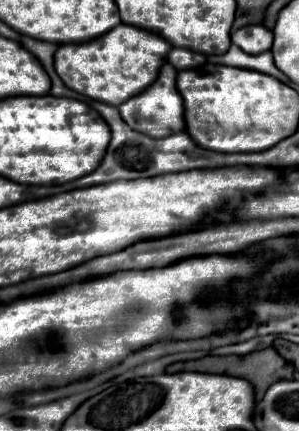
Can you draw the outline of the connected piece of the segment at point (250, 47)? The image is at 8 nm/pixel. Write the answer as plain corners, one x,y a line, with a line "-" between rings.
247,25
231,35
233,43
247,53
265,53
273,45
273,33
263,25

